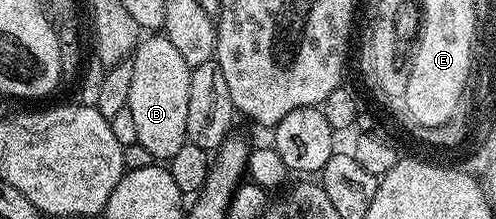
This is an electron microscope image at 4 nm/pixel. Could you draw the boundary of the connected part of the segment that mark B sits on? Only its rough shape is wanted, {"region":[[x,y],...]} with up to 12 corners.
{"region":[[165,35],[137,41],[136,144],[171,162],[188,139],[193,68]]}

